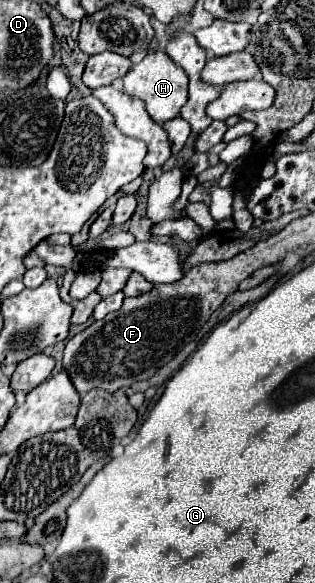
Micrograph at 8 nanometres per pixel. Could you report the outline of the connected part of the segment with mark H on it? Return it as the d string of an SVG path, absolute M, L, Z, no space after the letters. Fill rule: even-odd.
M154 50L130 68L130 72L124 76L124 90L128 96L140 98L146 104L146 112L150 114L150 118L154 118L158 124L164 124L170 118L180 116L180 110L186 104L188 96L188 76L166 56L164 50Z

